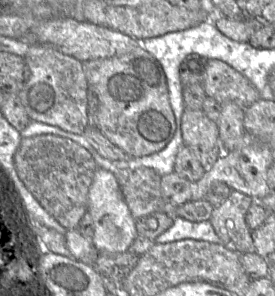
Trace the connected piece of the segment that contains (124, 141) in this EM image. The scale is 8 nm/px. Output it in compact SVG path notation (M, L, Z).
M140 44L116 57L83 62L90 88L98 98L96 127L128 157L152 155L172 140L175 115L169 99L166 75L161 63Z

